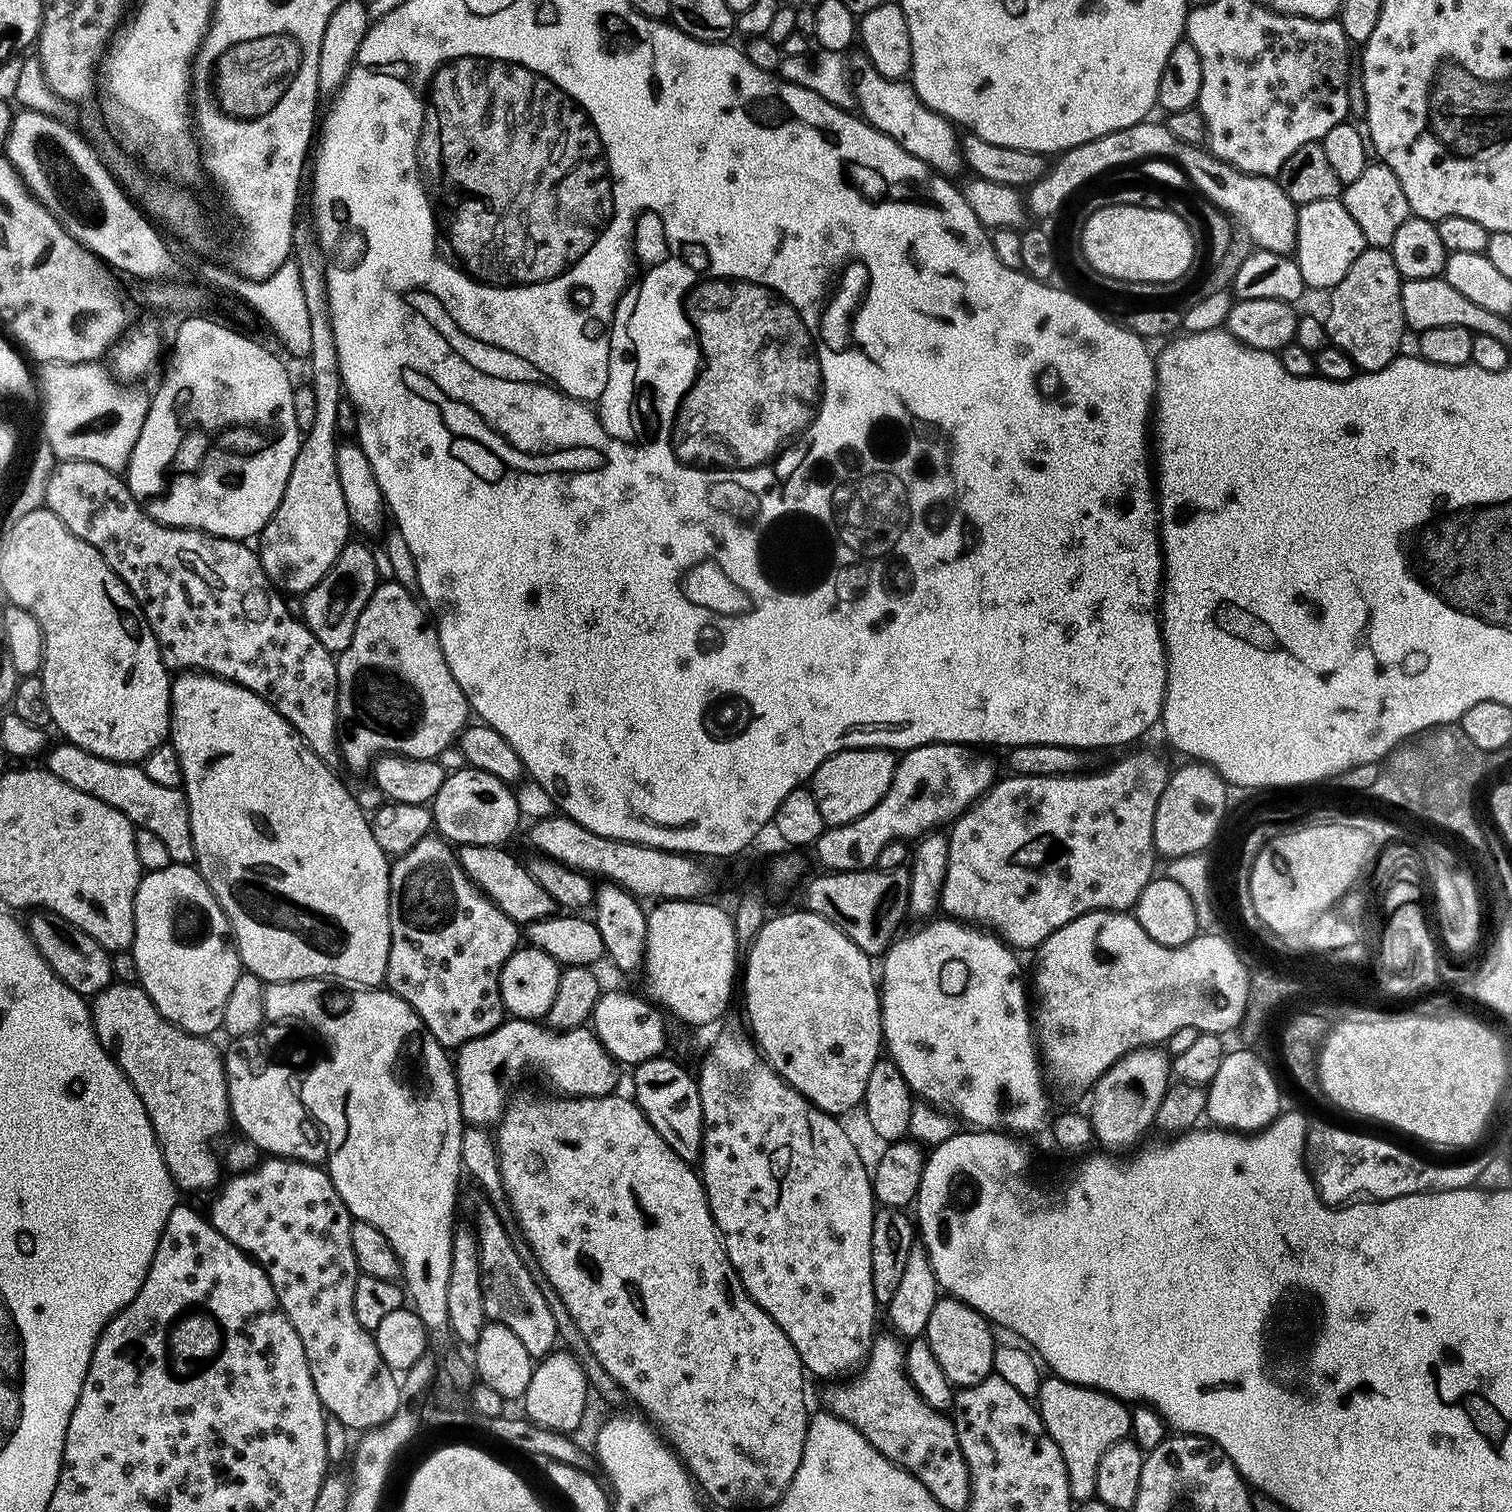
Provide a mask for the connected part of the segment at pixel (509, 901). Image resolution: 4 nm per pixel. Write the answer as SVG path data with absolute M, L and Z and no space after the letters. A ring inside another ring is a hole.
M462 844L458 848L460 869L484 895L489 896L518 926L527 926L553 915L554 905L550 894L530 878L527 867L507 852L507 847L494 845Z

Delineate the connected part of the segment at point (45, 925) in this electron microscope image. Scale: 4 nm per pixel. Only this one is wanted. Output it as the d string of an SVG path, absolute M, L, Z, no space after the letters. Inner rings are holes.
M36 910L29 916L32 917L26 920L28 937L34 942L34 946L38 946L38 954L46 958L50 970L54 970L54 974L58 974L58 978L62 978L62 982L66 982L70 990L91 998L99 994L107 984L113 983L112 957L107 948L90 938L90 934L53 912Z

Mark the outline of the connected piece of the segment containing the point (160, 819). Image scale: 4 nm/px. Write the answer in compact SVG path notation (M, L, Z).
M53 743L47 749L48 771L62 778L62 782L70 782L70 786L106 802L106 806L114 806L114 810L126 814L128 821L136 828L150 830L150 834L155 834L165 844L172 863L195 865L188 799L179 787L160 786L139 763L119 764L113 760L98 758L98 754L90 754L73 744L59 743Z

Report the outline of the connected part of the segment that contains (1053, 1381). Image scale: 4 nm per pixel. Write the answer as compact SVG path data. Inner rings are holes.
M1049 1375L1042 1379L1038 1395L1041 1421L1061 1451L1069 1480L1069 1494L1076 1502L1091 1501L1095 1497L1098 1462L1102 1462L1102 1454L1106 1454L1114 1442L1125 1439L1134 1424L1133 1413L1123 1399L1115 1400L1096 1388L1083 1388L1080 1384L1083 1383Z

